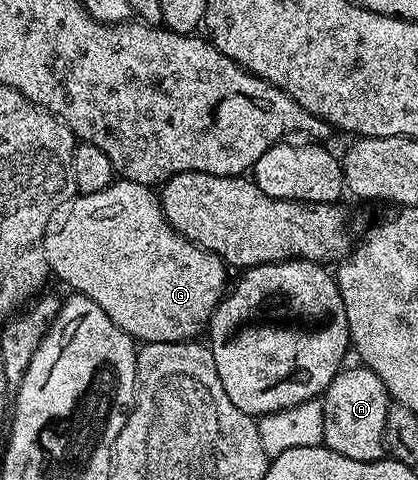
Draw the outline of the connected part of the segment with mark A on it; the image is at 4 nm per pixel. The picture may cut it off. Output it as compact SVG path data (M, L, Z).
M346 366L338 371L320 397L324 410L322 444L336 450L336 454L344 454L344 458L380 460L384 456L384 422L392 401L384 382L380 382L371 368L357 367Z

